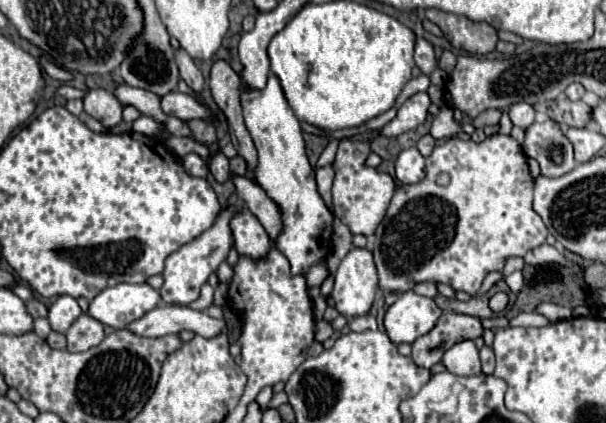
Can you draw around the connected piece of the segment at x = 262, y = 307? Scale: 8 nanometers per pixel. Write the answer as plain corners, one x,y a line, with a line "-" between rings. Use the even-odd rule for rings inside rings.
272,247
270,255
258,263
248,257
240,257
228,289
228,303
232,303
232,307
244,317
240,335
240,367
248,377
244,395
254,401
262,387
286,381
306,359
304,347
314,339
312,301
306,291
306,279
292,277
286,257
282,257
282,253

